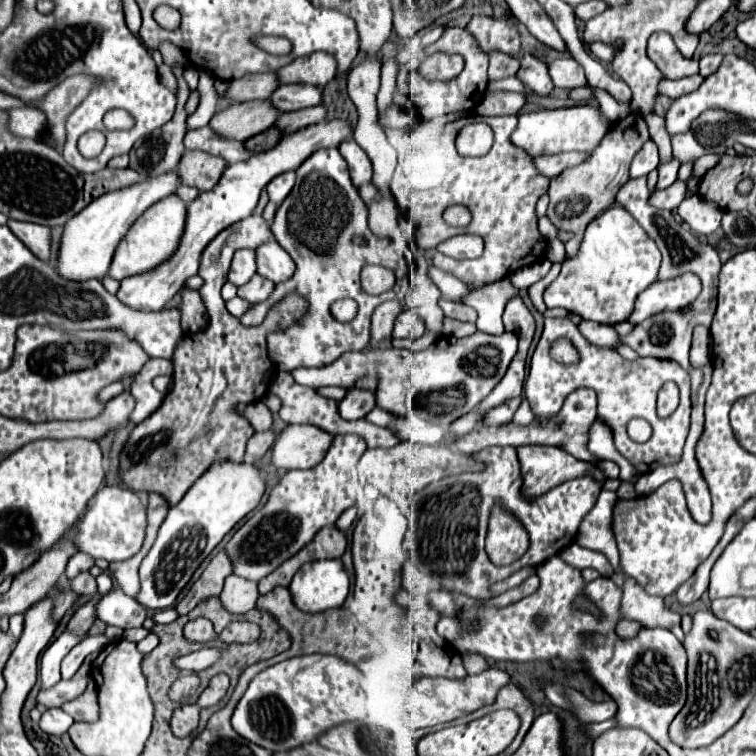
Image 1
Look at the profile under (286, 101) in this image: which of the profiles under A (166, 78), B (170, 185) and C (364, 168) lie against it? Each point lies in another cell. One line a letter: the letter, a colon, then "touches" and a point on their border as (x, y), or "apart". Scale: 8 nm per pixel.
A: apart
B: apart
C: apart

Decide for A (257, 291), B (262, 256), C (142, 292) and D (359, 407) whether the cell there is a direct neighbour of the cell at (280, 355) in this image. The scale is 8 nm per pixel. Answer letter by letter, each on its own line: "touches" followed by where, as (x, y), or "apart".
A: touches (265, 298)
B: touches (290, 258)
C: touches (313, 152)
D: apart

